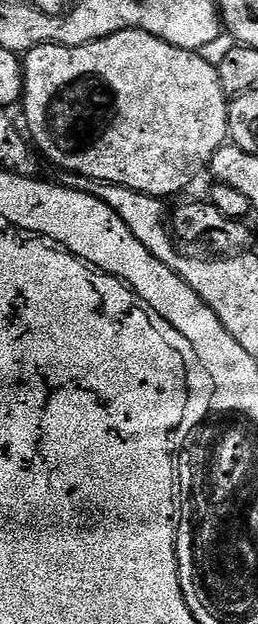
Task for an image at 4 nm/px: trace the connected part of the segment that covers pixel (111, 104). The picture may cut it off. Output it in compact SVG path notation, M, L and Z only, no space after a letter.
M122 31L101 41L93 41L76 47L62 47L46 43L26 52L22 60L23 65L23 97L21 108L23 115L27 118L26 130L29 138L36 148L41 152L42 158L47 159L55 167L60 167L60 172L72 171L85 177L100 179L106 183L112 183L118 187L128 187L134 191L140 191L142 195L154 195L156 197L168 197L183 191L195 179L195 171L203 170L218 153L220 147L224 146L221 137L229 137L227 117L229 114L229 99L221 99L224 91L222 81L219 77L219 68L216 64L204 59L202 54L189 51L186 47L174 47L157 37L153 37L144 31Z

